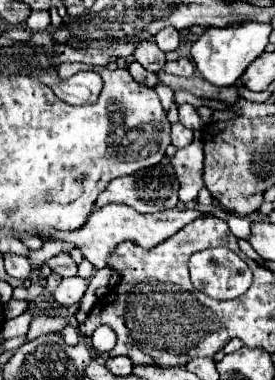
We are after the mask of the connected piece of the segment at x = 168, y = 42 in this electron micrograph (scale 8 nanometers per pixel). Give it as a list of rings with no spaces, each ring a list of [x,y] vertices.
[[[166,26],[166,28],[162,28],[162,30],[154,36],[154,42],[158,44],[158,48],[160,48],[162,52],[172,52],[172,50],[176,50],[176,48],[178,48],[180,32],[178,32],[176,28]]]

